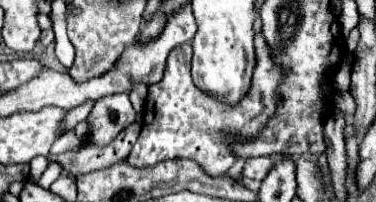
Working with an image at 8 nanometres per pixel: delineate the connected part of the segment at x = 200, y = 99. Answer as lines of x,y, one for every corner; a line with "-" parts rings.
262,31
254,33
254,47
256,67
252,75
252,85
250,91
238,103
224,103
216,97
210,97
208,93
202,93
190,77
192,43
182,43
174,47
166,59
162,81
148,85
144,125
126,161
142,169
154,167
170,159
190,159
198,163
210,177
224,175
238,159
232,151
234,141
260,137
268,121
274,117
280,101
280,85
284,81
286,69
274,61

